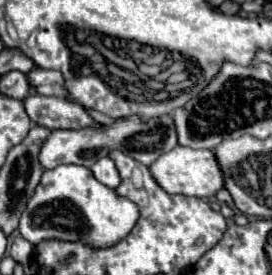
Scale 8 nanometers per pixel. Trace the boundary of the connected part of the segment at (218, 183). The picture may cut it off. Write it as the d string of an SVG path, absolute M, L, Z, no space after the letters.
M175 146L171 152L159 156L159 160L149 170L157 180L157 184L169 194L213 198L221 188L225 188L225 178L213 150L191 150L191 148Z

